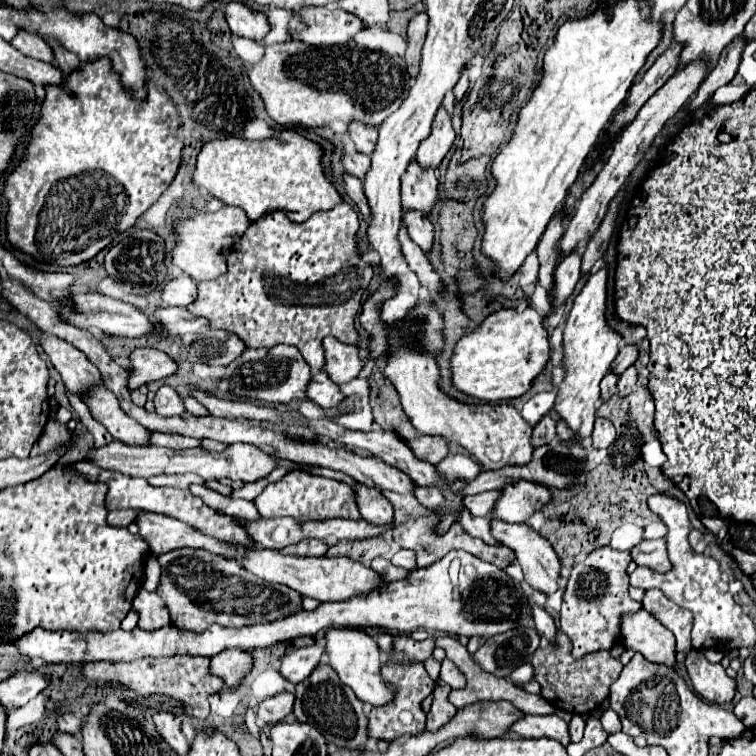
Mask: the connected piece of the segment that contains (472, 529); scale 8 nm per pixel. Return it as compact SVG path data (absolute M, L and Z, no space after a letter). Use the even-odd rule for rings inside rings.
M464 512L464 516L460 516L460 526L464 526L464 530L474 536L474 538L480 538L484 540L486 544L500 544L496 542L496 538L490 534L490 524L488 524L488 518L474 518L474 516L468 516L468 512Z

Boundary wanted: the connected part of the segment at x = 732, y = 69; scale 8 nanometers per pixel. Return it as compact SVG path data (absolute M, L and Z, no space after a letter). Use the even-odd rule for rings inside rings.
M740 34L740 36L736 36L736 40L732 40L732 42L728 44L728 48L724 48L724 52L720 54L718 64L710 70L710 74L708 74L706 80L704 80L704 84L698 88L698 96L690 102L688 110L696 110L696 108L700 108L702 104L706 104L708 96L712 96L716 88L728 84L728 82L736 76L738 64L740 64L740 58L742 58L742 52L744 52L746 44L748 44L746 36Z

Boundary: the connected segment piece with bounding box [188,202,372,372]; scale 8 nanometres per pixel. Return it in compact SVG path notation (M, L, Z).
M346 202L336 204L332 210L316 212L302 224L288 220L280 210L268 212L264 218L252 222L246 232L224 250L228 270L214 280L198 284L198 296L188 306L188 312L206 318L210 328L224 328L236 334L248 348L272 348L276 344L296 346L312 372L318 372L324 366L324 350L320 348L324 336L334 336L344 344L358 342L354 318L360 310L362 294L372 280L372 266L358 256L356 232L358 214Z

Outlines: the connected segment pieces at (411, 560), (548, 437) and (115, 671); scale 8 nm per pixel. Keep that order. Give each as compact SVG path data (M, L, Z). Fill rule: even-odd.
M400 550L394 554L392 558L394 566L402 566L406 570L414 570L416 568L416 554L412 550Z
M546 414L532 430L532 446L540 448L550 444L556 438L556 422L550 418L550 414Z
M170 656L170 658L140 658L134 662L94 662L84 666L84 674L88 680L112 680L122 682L126 688L136 690L142 696L148 694L168 694L180 702L184 702L184 712L194 718L206 718L210 714L208 696L220 692L224 680L220 676L212 676L210 658L200 656Z

